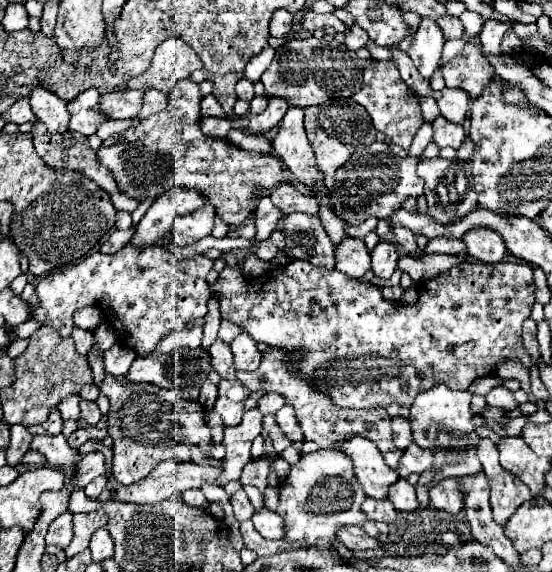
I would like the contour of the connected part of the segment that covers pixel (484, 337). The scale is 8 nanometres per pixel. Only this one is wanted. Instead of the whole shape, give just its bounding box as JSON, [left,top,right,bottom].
[210,260,534,408]

